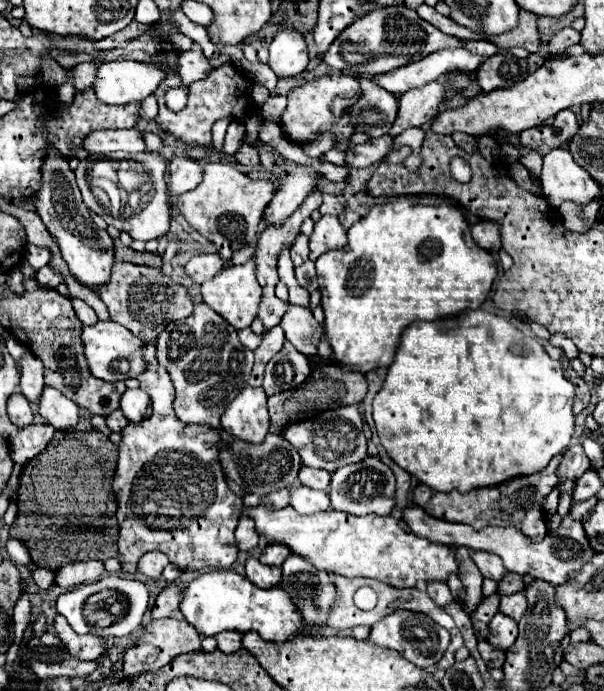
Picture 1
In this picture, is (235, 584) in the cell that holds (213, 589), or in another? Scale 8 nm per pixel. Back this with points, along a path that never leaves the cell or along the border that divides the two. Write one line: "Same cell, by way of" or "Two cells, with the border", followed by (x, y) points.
Same cell, by way of (224, 589)

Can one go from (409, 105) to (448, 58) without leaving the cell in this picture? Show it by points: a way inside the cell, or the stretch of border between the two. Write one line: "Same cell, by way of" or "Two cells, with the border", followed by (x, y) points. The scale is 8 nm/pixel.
Two cells, with the border (399, 94), (406, 93), (406, 91), (409, 91), (410, 89), (416, 87), (423, 87), (426, 83), (431, 83), (432, 81), (442, 79)

